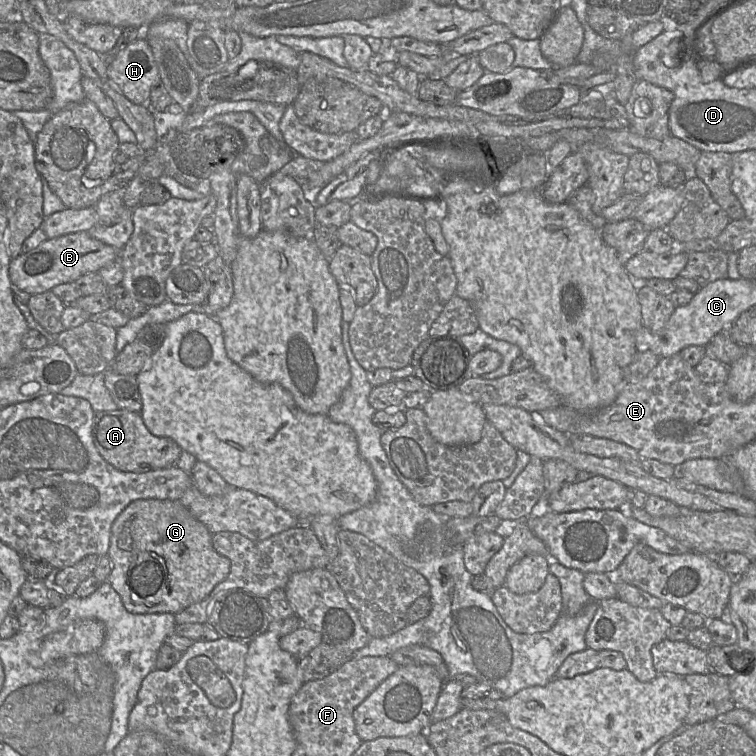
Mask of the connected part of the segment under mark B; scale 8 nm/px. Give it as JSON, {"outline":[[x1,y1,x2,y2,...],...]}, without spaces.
{"outline":[[77,232,47,239,37,248,11,259,9,277,16,288,35,295,61,284,73,283,81,276,98,272,117,260,117,249,91,237,88,232]]}

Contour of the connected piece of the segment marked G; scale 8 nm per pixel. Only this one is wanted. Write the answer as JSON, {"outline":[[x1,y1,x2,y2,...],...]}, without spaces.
{"outline":[[138,499,128,504,112,524,110,547,107,554,112,562,108,582,120,595,126,610,134,614,173,613,176,614,192,604,204,600,215,586,227,578,230,572,230,560,218,554,212,545,212,533,197,520,178,500]]}

